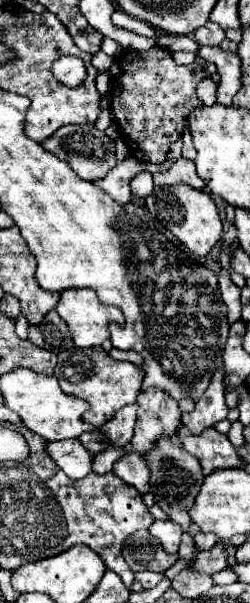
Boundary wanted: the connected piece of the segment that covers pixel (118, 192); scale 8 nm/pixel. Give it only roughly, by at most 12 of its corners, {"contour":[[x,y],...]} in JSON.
{"contour":[[135,157],[119,161],[93,181],[117,203],[131,201],[129,181],[137,173],[167,171],[172,163],[151,165]]}

